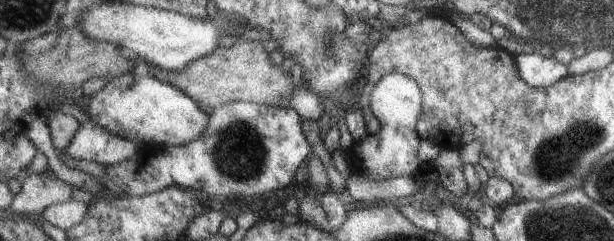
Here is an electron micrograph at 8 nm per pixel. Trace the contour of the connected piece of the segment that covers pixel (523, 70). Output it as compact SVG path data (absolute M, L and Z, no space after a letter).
M539 53L520 54L520 77L532 88L549 88L568 76L566 65L558 62L554 57L546 58Z

